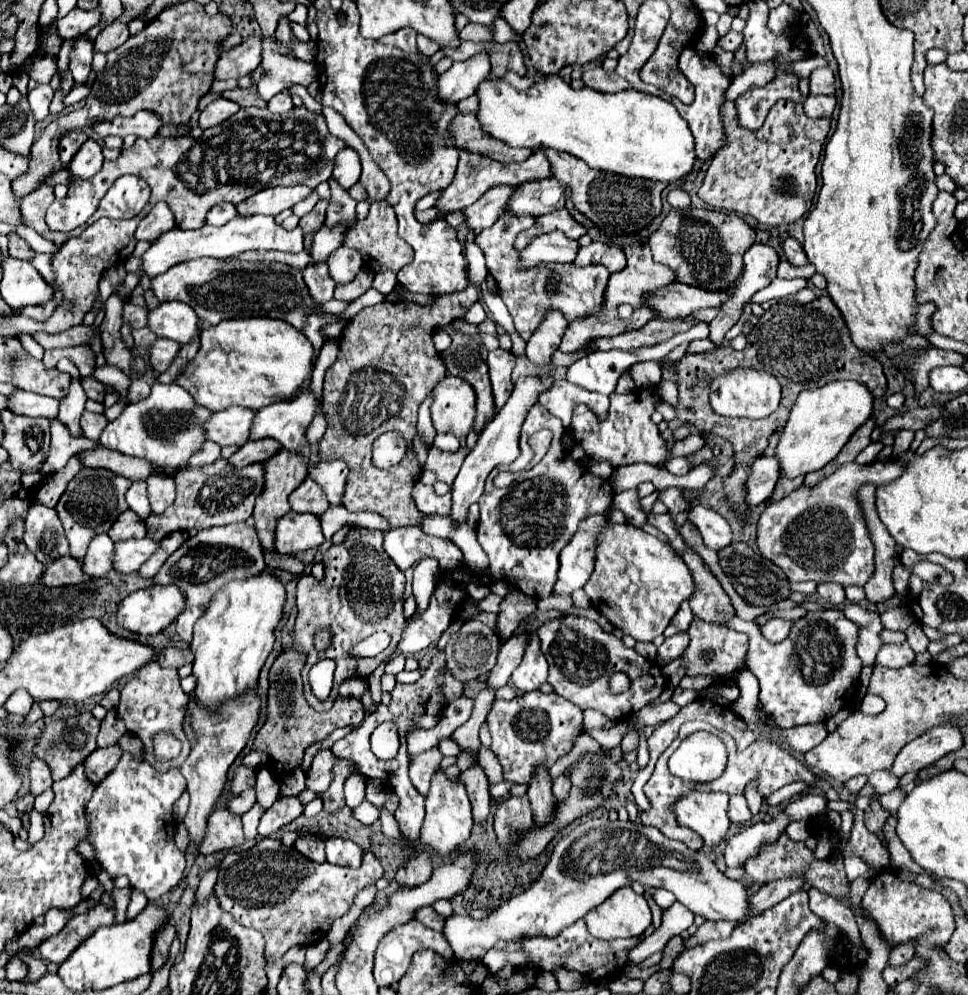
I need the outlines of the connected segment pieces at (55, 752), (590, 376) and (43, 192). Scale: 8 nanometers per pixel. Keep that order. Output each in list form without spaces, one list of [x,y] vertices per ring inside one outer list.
[[[90,712],[60,718],[42,730],[32,752],[36,754],[36,758],[50,764],[50,772],[52,772],[54,780],[62,780],[62,778],[66,778],[66,774],[70,774],[70,770],[74,770],[74,766],[82,764],[98,748],[98,744],[96,744],[98,730],[100,730],[100,720],[96,720]]]
[[[700,322],[700,324],[692,326],[690,330],[686,330],[686,332],[682,332],[682,334],[676,334],[672,340],[660,342],[658,346],[646,346],[646,348],[642,348],[642,350],[628,350],[628,352],[624,352],[624,350],[610,350],[610,352],[598,350],[598,352],[592,352],[592,354],[588,354],[588,356],[576,360],[574,364],[570,364],[570,366],[568,366],[568,376],[566,376],[566,378],[568,378],[572,384],[584,386],[586,390],[594,390],[594,392],[600,392],[600,394],[612,394],[614,388],[616,388],[618,378],[620,378],[620,376],[624,374],[624,370],[628,370],[632,364],[642,362],[642,360],[664,360],[666,354],[668,354],[670,350],[674,350],[676,346],[680,346],[682,342],[702,340],[702,338],[708,338],[708,334],[710,334],[708,324]]]
[[[42,184],[38,190],[34,190],[32,194],[28,194],[24,200],[22,200],[22,222],[30,228],[34,228],[40,236],[44,236],[46,240],[54,242],[54,244],[64,244],[68,238],[72,236],[79,236],[84,230],[82,227],[74,229],[74,232],[52,232],[46,222],[44,222],[44,214],[48,210],[48,206],[52,204],[54,200],[54,190],[52,186],[48,184]]]

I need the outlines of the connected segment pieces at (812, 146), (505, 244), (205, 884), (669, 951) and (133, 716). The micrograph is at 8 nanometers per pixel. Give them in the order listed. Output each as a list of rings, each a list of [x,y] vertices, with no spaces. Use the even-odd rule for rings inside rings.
[[[778,100],[758,132],[738,126],[736,114],[736,102],[724,102],[722,118],[726,120],[726,130],[734,132],[728,136],[728,146],[712,158],[698,196],[712,208],[748,214],[766,226],[796,222],[812,206],[816,192],[814,170],[830,132],[830,120],[808,118],[802,104],[790,100]]]
[[[502,216],[492,228],[482,230],[476,236],[476,246],[482,248],[486,256],[488,272],[494,276],[498,284],[498,294],[508,306],[514,328],[520,334],[520,338],[526,342],[532,332],[538,328],[542,318],[550,308],[558,308],[564,312],[566,320],[572,322],[580,316],[600,312],[604,290],[608,282],[608,270],[604,266],[586,266],[578,268],[572,264],[542,264],[532,270],[518,270],[518,252],[514,250],[514,238],[518,232],[530,228],[534,224],[532,216]]]
[[[220,862],[202,876],[200,886],[198,886],[198,892],[196,892],[196,898],[198,898],[198,900],[200,900],[200,898],[206,898],[206,896],[212,892],[214,882],[216,882],[216,874],[218,874],[218,866],[220,866]]]
[[[672,936],[664,948],[664,960],[660,962],[660,968],[672,968],[674,958],[684,950],[684,940],[680,936]]]
[[[148,662],[146,666],[142,666],[122,688],[120,692],[120,706],[118,706],[118,714],[122,716],[128,732],[138,734],[138,738],[144,742],[146,746],[146,760],[150,760],[150,764],[160,770],[166,772],[170,768],[180,768],[182,762],[186,760],[186,756],[190,754],[190,742],[182,730],[182,718],[186,714],[186,706],[188,706],[188,694],[184,694],[182,686],[180,686],[180,678],[176,668],[162,668],[158,662]],[[148,710],[154,710],[154,714],[148,714]],[[160,730],[170,730],[180,742],[182,742],[182,754],[178,758],[172,758],[170,762],[158,762],[154,758],[154,734],[158,734]]]

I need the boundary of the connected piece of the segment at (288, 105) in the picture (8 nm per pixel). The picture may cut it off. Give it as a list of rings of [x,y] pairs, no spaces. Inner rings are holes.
[[[280,92],[280,94],[276,94],[270,102],[268,102],[268,110],[270,112],[288,112],[288,110],[292,110],[294,108],[294,104],[292,104],[292,98],[290,98],[290,94],[286,94],[286,92]]]

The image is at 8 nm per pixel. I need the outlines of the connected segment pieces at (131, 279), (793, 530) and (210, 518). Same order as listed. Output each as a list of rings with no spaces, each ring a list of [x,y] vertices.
[[[254,214],[254,216],[236,216],[232,218],[228,224],[214,228],[214,226],[202,226],[198,230],[180,230],[180,228],[172,228],[170,232],[162,234],[158,240],[152,242],[150,250],[142,256],[142,266],[138,270],[138,274],[128,272],[124,282],[114,290],[122,300],[128,300],[130,294],[134,292],[134,288],[140,282],[140,276],[158,276],[162,272],[166,272],[168,268],[186,262],[186,260],[194,260],[194,258],[230,258],[236,256],[240,252],[246,250],[280,250],[280,252],[302,252],[302,230],[296,228],[292,232],[286,232],[282,226],[278,226],[274,222],[274,218],[264,216],[264,214]]]
[[[882,460],[872,464],[856,464],[848,462],[842,464],[838,470],[834,470],[830,476],[820,480],[816,486],[800,486],[798,490],[790,492],[786,498],[772,502],[766,506],[766,510],[760,516],[758,522],[758,550],[764,558],[780,566],[782,572],[786,572],[786,578],[790,582],[836,582],[842,586],[864,586],[868,578],[874,574],[874,544],[868,536],[868,528],[860,510],[860,504],[856,500],[856,492],[862,484],[872,482],[874,486],[882,486],[886,482],[892,482],[902,474],[902,466],[898,460]]]
[[[220,458],[214,464],[202,466],[202,468],[186,466],[186,470],[180,470],[176,474],[174,504],[162,514],[148,516],[146,536],[160,542],[162,538],[166,538],[176,530],[190,530],[190,528],[202,530],[212,526],[224,526],[230,522],[246,522],[252,516],[254,500],[262,492],[262,486],[264,486],[262,464],[234,468],[228,462],[224,462],[224,458]]]

